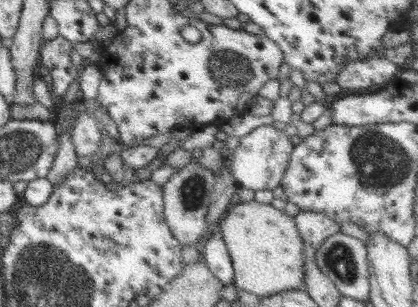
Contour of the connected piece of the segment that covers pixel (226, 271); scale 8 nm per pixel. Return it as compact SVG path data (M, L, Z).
M209 232L200 245L201 260L211 272L223 283L223 286L234 283L233 263L221 235Z

